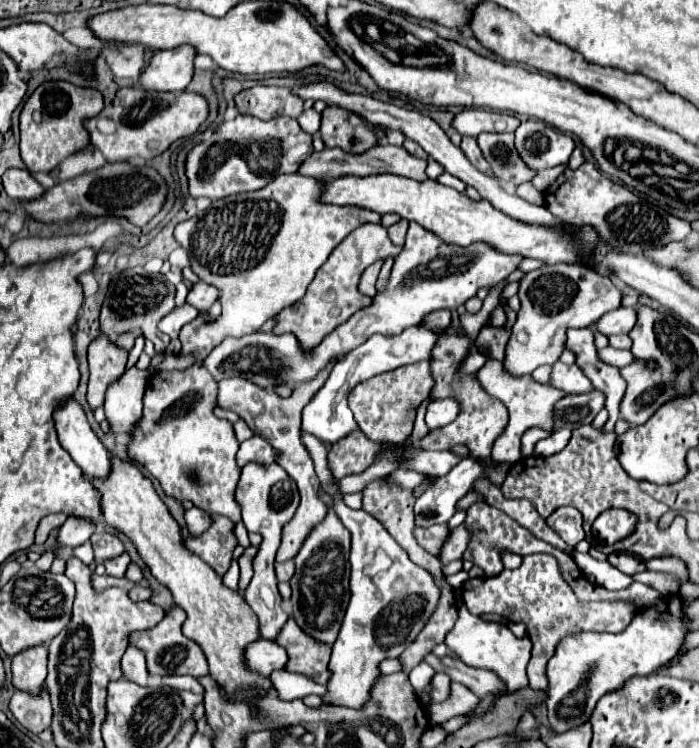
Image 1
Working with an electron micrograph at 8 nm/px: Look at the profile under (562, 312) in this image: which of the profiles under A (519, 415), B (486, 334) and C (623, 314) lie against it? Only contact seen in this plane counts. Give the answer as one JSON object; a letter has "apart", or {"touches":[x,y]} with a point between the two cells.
{"A":{"touches":[510,374]},"B":{"touches":[509,336]},"C":{"touches":[602,315]}}

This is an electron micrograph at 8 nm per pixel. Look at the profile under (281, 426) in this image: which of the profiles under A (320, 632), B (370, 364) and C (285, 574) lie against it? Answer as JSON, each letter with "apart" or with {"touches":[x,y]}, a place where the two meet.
{"A":{"touches":[315,525]},"B":{"touches":[312,397]},"C":{"touches":[284,561]}}

